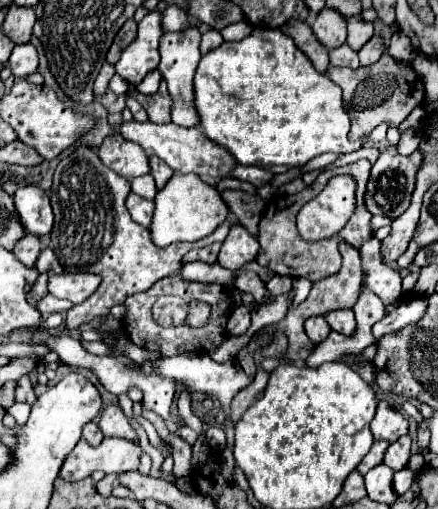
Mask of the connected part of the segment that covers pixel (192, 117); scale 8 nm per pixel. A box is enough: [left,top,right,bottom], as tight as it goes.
[158,27,200,127]

